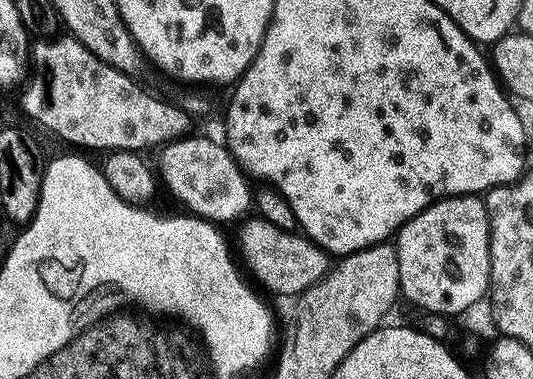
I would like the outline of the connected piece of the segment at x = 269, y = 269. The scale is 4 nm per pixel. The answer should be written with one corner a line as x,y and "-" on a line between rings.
253,216
250,222
243,222
240,223
241,231
237,234
237,242
241,245
239,258
243,266
245,261
244,269
248,271
251,278
253,273
252,281
262,291
270,290
281,298
297,300
329,275
331,255
315,245
304,234
277,228
260,216

